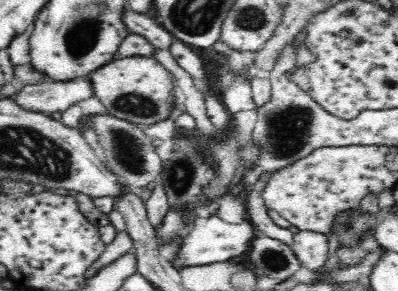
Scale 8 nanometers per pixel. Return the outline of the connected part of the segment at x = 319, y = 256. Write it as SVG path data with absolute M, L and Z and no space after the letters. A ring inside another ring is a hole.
M299 230L293 236L293 250L302 265L316 272L328 260L329 234Z

